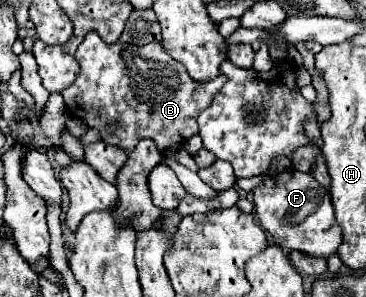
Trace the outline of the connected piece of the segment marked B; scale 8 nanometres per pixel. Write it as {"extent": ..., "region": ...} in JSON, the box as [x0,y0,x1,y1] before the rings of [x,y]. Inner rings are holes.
{"extent":[61,32,227,152],"region":[[[89,32],[85,40],[79,44],[75,52],[75,60],[81,66],[79,76],[71,86],[67,86],[61,94],[65,98],[65,104],[69,108],[71,116],[79,116],[85,120],[89,128],[97,128],[103,134],[103,140],[107,144],[121,146],[123,150],[131,152],[139,140],[153,138],[157,142],[157,148],[163,152],[173,146],[181,146],[183,140],[197,134],[197,116],[213,102],[215,94],[225,86],[227,76],[219,74],[217,78],[199,84],[193,82],[191,76],[185,72],[185,66],[173,60],[161,46],[161,42],[149,42],[147,46],[131,46],[123,42],[107,44],[101,40],[97,32]],[[107,124],[113,124],[117,128],[105,128]]]}

